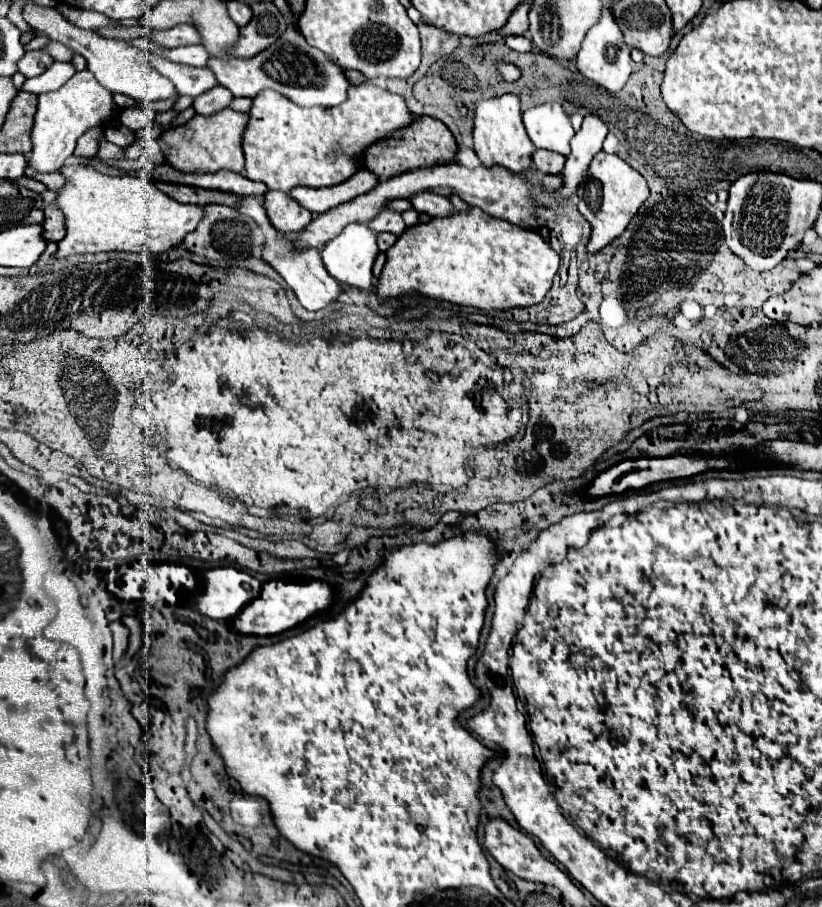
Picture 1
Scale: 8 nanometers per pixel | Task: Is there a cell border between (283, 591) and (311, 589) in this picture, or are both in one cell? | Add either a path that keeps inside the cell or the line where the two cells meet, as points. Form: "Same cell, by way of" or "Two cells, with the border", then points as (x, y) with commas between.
Same cell, by way of (297, 595)

